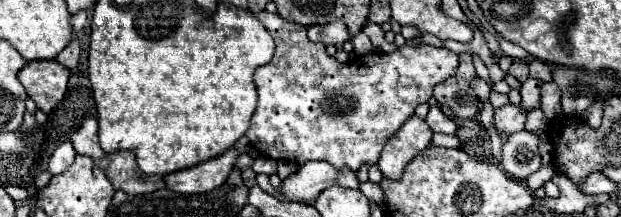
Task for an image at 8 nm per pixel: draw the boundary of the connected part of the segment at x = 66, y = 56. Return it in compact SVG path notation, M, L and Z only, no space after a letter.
M72 41L68 47L62 49L62 53L56 57L56 61L68 69L76 69L78 57L80 57L80 45L78 45L78 41Z

